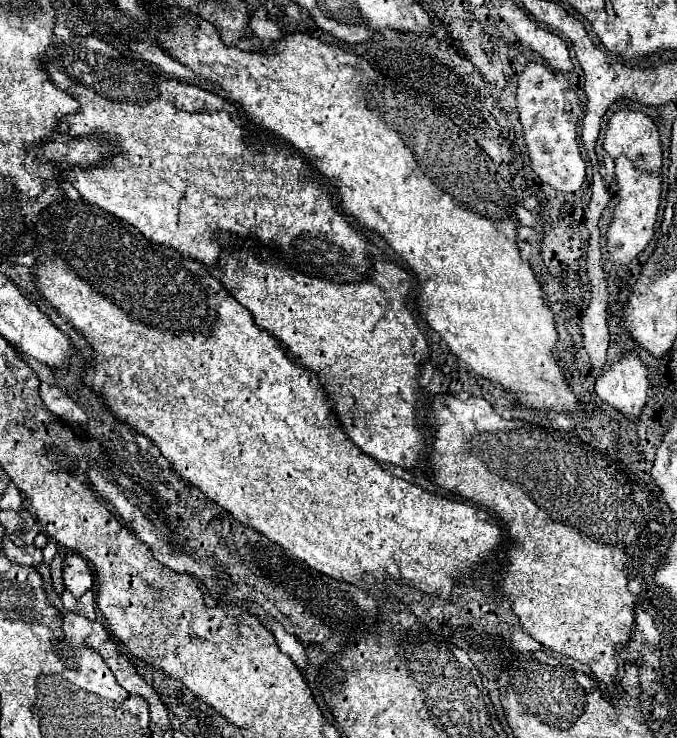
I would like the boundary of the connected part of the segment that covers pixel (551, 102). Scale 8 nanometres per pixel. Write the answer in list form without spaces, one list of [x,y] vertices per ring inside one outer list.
[[[531,61],[519,75],[517,111],[525,129],[525,145],[529,149],[533,171],[553,189],[571,193],[585,181],[585,159],[577,143],[577,123],[581,117],[581,99],[577,87],[561,73],[553,73],[547,65]]]

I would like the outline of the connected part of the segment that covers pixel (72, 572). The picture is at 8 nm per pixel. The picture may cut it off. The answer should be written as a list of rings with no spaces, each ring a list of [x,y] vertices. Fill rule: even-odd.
[[[67,555],[63,561],[63,583],[65,589],[69,589],[73,597],[79,599],[95,583],[95,571],[91,563],[81,555]]]

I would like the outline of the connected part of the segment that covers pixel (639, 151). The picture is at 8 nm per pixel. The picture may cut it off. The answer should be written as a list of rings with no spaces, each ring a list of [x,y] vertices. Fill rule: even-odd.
[[[625,107],[615,111],[613,117],[609,119],[603,147],[611,157],[619,157],[619,155],[629,157],[641,171],[659,171],[659,167],[661,167],[659,131],[657,131],[657,125],[651,121],[651,117],[643,111],[625,109]]]

